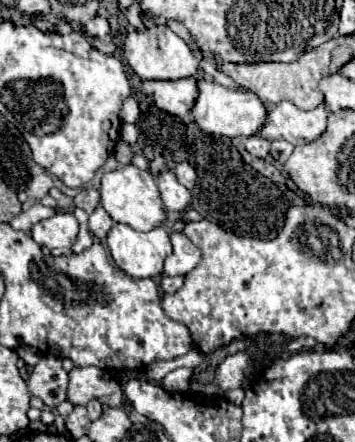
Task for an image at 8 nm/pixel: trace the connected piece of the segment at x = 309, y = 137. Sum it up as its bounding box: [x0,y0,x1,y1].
[260,102,328,144]

